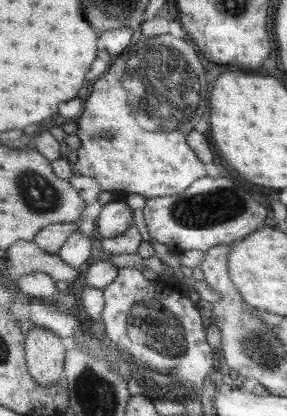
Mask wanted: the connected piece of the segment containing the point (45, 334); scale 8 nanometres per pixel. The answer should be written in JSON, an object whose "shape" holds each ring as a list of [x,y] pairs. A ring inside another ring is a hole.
{"shape":[[[31,326],[26,340],[27,364],[34,380],[42,386],[55,386],[63,374],[65,350],[61,336],[47,328]]]}

